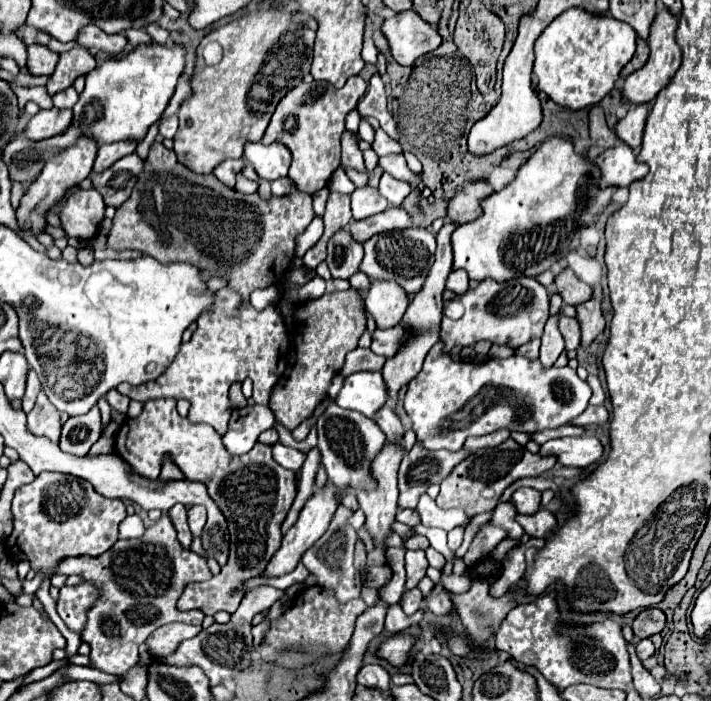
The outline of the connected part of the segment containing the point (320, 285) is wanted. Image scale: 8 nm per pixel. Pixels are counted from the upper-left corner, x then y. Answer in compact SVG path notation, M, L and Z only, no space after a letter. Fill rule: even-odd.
M315 276L315 278L311 278L305 286L299 288L299 298L301 298L301 300L305 300L307 296L315 298L315 296L319 296L319 294L325 292L325 286L327 286L327 282L325 282L321 276Z

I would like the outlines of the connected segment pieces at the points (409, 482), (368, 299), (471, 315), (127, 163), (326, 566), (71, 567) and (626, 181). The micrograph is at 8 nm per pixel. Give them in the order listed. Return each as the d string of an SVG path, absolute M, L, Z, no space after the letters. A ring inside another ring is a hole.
M415 442L399 468L399 508L417 508L421 494L431 484L441 484L469 454L471 450L427 450L421 442Z
M373 280L365 294L365 308L373 316L377 328L393 328L401 322L409 306L407 292L397 282Z
M513 278L507 282L483 280L475 290L461 296L465 314L459 320L443 316L441 340L449 352L453 346L475 346L479 340L489 340L493 344L505 344L509 348L519 348L533 338L543 336L543 326L549 318L549 292L535 278Z
M137 152L117 160L117 164L113 164L113 168L107 168L101 176L93 176L93 188L103 196L107 206L115 206L119 208L133 192L139 174L143 172L145 160L139 158Z
M339 504L333 518L331 518L331 524L329 524L327 532L301 558L305 568L317 576L317 584L321 588L331 590L341 604L345 604L349 600L355 600L355 598L361 598L361 588L363 588L359 572L353 566L357 530L349 524L351 516L353 516L353 512L349 508L345 508L343 504Z
M167 514L147 528L141 538L117 540L113 548L97 558L65 558L59 562L57 572L65 576L81 574L83 580L91 580L103 588L99 602L89 610L89 620L81 640L91 646L91 668L117 676L129 672L139 662L139 646L155 628L169 622L201 626L205 618L203 610L181 612L177 600L189 582L205 582L213 576L203 556L185 550L179 544L177 532Z
M623 140L605 150L595 164L601 168L603 186L629 186L633 180L639 180L649 172L649 166L637 162L633 148Z

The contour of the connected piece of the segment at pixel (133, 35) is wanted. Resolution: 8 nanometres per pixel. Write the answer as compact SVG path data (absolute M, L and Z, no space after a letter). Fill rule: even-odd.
M129 30L129 32L125 32L125 36L133 48L137 48L141 44L153 44L153 40L149 38L149 34L145 30Z

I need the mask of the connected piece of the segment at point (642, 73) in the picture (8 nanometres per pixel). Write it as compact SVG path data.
M659 8L651 30L649 30L649 60L641 70L635 70L631 76L627 76L625 84L623 84L623 96L629 98L633 104L641 104L641 102L651 102L661 88L665 88L665 84L671 80L673 72L677 72L679 64L681 64L681 48L675 44L675 28L677 28L677 16L669 14L667 8Z

